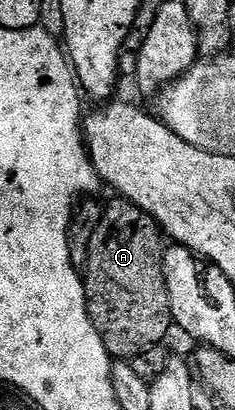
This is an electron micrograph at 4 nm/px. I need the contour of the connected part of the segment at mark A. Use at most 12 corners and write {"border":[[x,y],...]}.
{"border":[[115,200],[92,235],[86,310],[111,358],[172,330],[162,226]]}

